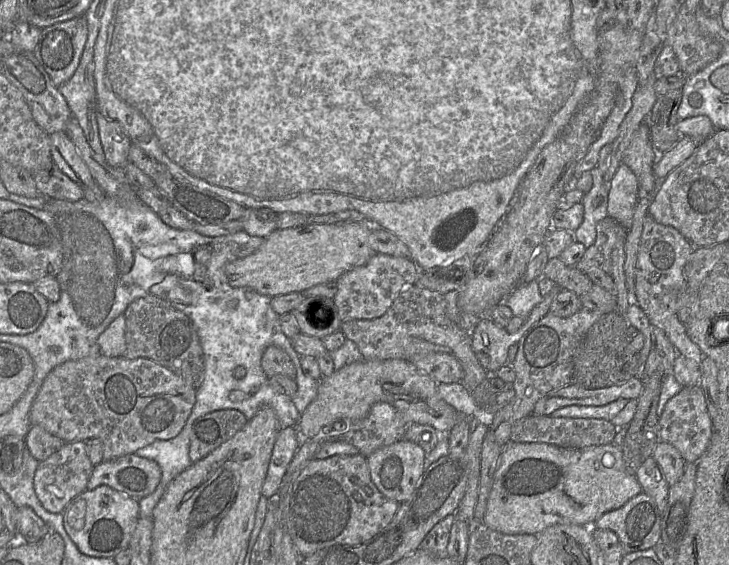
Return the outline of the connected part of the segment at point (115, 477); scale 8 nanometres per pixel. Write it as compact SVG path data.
M127 454L93 467L87 489L109 486L122 495L140 500L152 494L161 481L161 469L154 460Z

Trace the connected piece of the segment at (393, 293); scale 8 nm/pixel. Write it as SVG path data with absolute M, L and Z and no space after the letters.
M375 253L365 264L355 267L336 281L337 292L333 298L340 320L372 320L384 315L399 293L412 286L420 275L411 258Z

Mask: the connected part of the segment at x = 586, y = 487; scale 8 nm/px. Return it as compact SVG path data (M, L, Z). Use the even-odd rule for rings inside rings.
M509 439L507 445L503 447L497 469L493 476L493 484L487 501L486 512L483 517L484 523L491 529L503 534L540 534L547 527L555 524L575 524L589 526L593 524L604 513L622 507L632 497L643 491L641 484L635 475L626 470L623 459L623 452L619 445L615 443L599 446L589 446L584 448L562 448L547 443L518 443Z

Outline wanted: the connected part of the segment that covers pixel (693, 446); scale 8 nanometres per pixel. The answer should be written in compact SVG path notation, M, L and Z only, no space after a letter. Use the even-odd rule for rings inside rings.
M685 386L670 398L658 418L659 440L674 446L686 463L697 464L706 451L712 434L712 421L701 387Z

